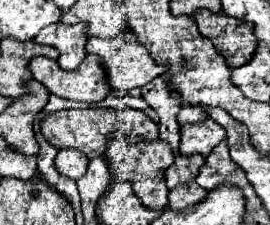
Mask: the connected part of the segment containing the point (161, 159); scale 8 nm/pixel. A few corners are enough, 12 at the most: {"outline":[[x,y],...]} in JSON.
{"outline":[[115,139],[105,151],[111,175],[129,181],[149,209],[169,205],[169,143]]}

